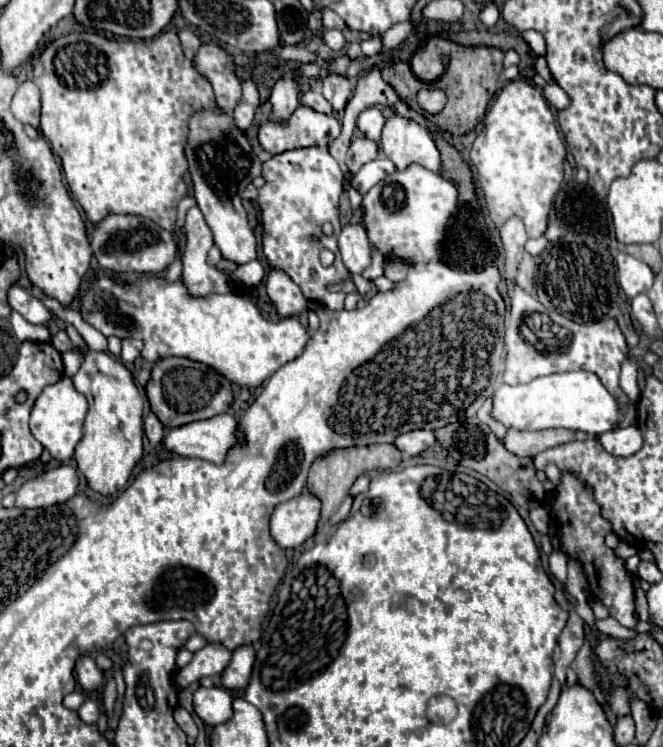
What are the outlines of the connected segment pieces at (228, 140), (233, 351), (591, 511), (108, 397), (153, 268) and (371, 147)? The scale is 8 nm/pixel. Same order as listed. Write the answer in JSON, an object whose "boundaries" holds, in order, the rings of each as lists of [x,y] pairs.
{"boundaries":[[[[221,109],[215,113],[201,111],[191,117],[189,123],[189,143],[187,143],[187,161],[193,177],[193,195],[197,207],[201,209],[215,245],[221,249],[221,255],[237,265],[249,263],[257,257],[257,241],[249,227],[247,213],[241,207],[241,191],[261,175],[261,161],[253,153],[247,137],[233,125],[233,119]]],[[[113,277],[97,279],[89,285],[89,289],[83,297],[81,315],[87,323],[91,323],[101,333],[117,335],[119,339],[123,339],[123,337],[139,339],[141,337],[145,343],[141,357],[149,363],[155,363],[165,357],[185,357],[185,359],[213,367],[219,375],[223,375],[233,385],[247,387],[247,389],[261,387],[271,377],[271,373],[275,373],[275,369],[279,369],[287,361],[295,359],[309,341],[309,333],[307,333],[307,329],[301,327],[297,317],[287,317],[277,323],[271,323],[269,319],[261,317],[261,313],[257,311],[257,307],[251,301],[247,301],[235,293],[211,295],[211,297],[203,297],[203,299],[191,297],[181,281],[165,283],[163,279],[157,279],[157,277],[137,279],[131,285],[123,285],[123,283],[115,281]]],[[[561,471],[561,479],[555,485],[555,501],[551,505],[551,515],[557,523],[561,551],[583,565],[585,575],[589,579],[591,595],[601,599],[601,603],[609,609],[611,617],[617,619],[623,627],[629,629],[635,627],[637,617],[635,617],[633,577],[625,569],[625,561],[605,545],[605,535],[613,531],[613,525],[609,519],[601,515],[601,505],[595,501],[593,489],[575,473]]],[[[87,349],[85,363],[73,375],[73,385],[89,401],[89,413],[85,419],[85,435],[75,449],[77,469],[87,479],[87,485],[103,495],[115,495],[127,485],[135,465],[141,459],[143,437],[143,399],[133,383],[133,375],[117,359],[107,353]]],[[[109,215],[91,233],[91,249],[101,269],[115,273],[163,273],[177,257],[173,233],[157,227],[151,219],[135,215]]],[[[359,137],[351,141],[349,153],[347,153],[347,167],[351,171],[351,175],[355,175],[365,163],[373,161],[377,157],[377,143],[367,139],[367,137]]]]}

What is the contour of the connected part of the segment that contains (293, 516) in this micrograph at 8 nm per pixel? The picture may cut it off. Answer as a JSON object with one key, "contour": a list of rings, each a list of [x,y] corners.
{"contour":[[[309,489],[275,507],[271,515],[271,535],[285,549],[303,545],[315,535],[321,517],[321,501]]]}

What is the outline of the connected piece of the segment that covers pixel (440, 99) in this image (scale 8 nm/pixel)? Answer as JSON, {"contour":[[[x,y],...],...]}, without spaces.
{"contour":[[[421,89],[417,93],[417,102],[421,109],[435,115],[445,107],[445,93],[441,89]]]}

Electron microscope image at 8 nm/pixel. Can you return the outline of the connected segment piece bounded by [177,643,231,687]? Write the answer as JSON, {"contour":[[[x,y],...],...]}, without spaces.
{"contour":[[[209,643],[193,655],[193,661],[187,667],[183,667],[179,671],[177,683],[181,687],[189,687],[191,683],[195,683],[203,677],[219,679],[221,673],[227,669],[229,661],[231,661],[231,653],[227,653],[227,649],[223,649],[223,645]]]}

